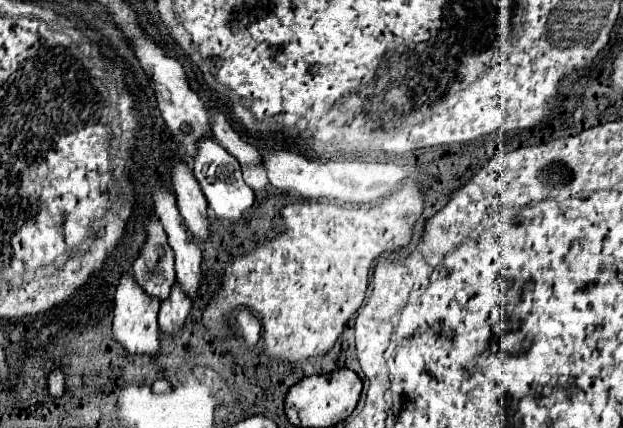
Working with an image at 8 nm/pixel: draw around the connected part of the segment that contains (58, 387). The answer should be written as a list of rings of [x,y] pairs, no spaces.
[[[55,366],[49,374],[49,394],[63,394],[65,390],[65,372],[61,366]]]

